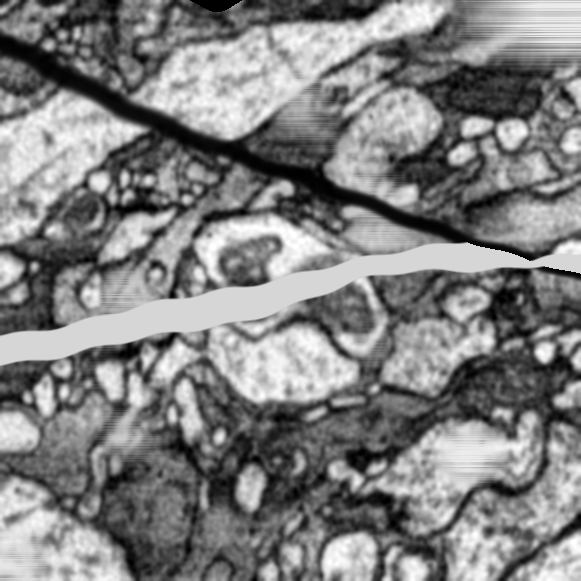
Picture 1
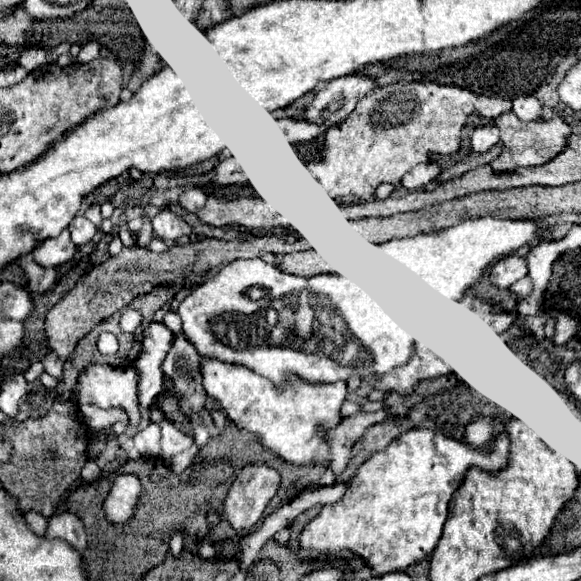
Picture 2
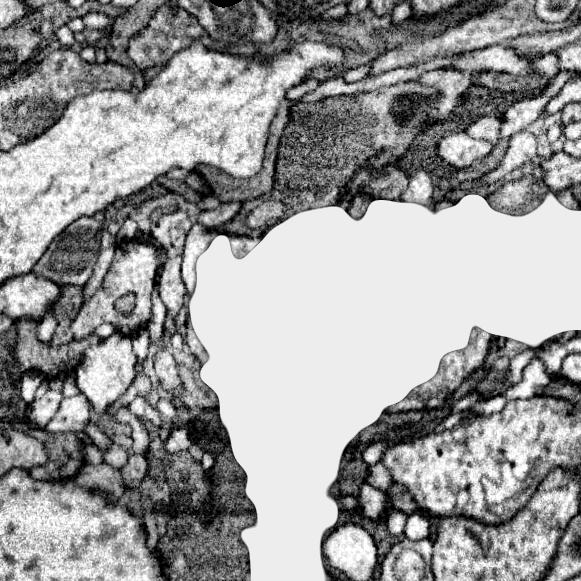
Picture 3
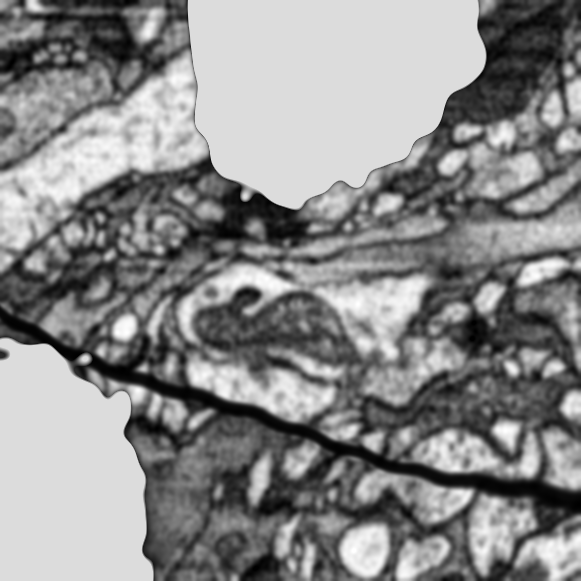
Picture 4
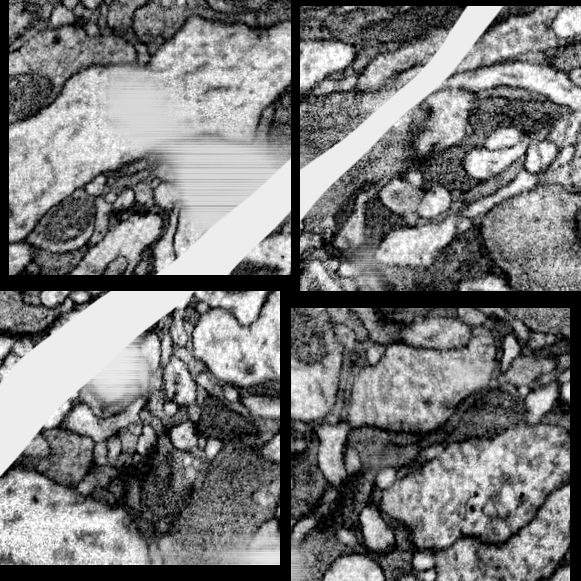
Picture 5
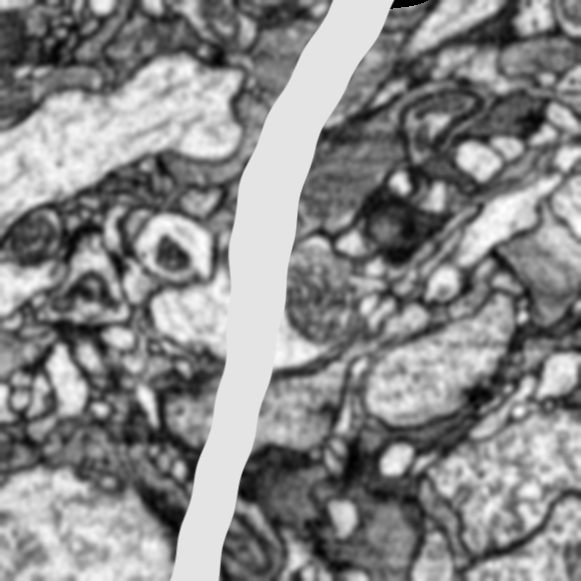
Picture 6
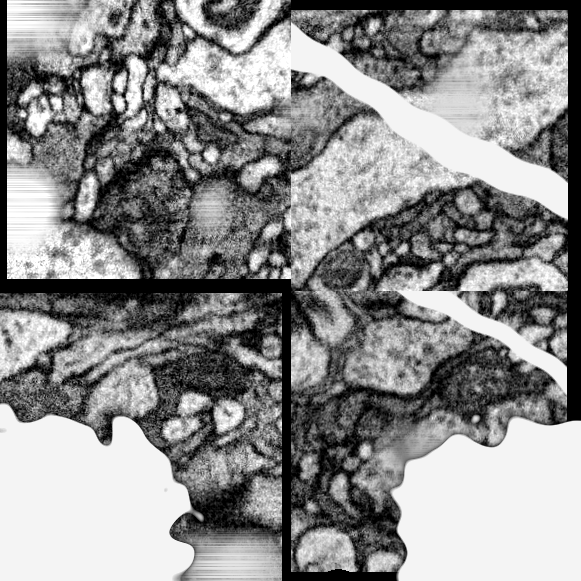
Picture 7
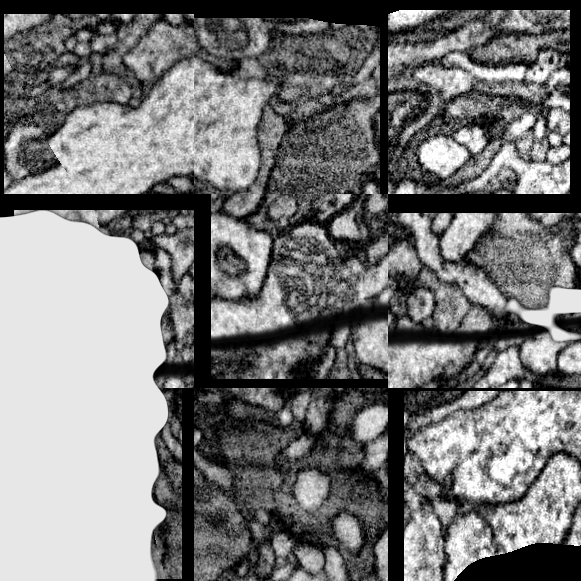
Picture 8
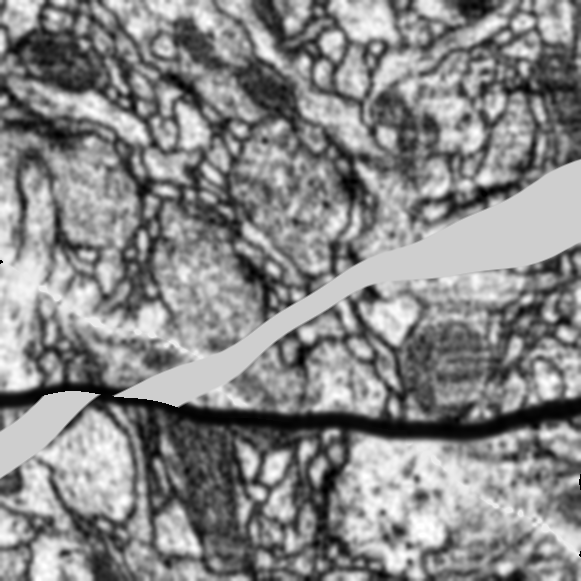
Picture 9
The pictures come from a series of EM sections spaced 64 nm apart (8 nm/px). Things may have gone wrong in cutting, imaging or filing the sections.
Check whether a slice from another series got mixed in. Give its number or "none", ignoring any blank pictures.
9

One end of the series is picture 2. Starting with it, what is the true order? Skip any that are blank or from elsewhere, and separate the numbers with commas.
2, 4, 1, 7, 5, 3, 8, 6

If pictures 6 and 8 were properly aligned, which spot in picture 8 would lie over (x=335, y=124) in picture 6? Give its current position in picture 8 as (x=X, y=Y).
(x=300, y=128)

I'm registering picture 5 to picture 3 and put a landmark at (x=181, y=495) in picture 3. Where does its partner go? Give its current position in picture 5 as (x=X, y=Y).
(x=184, y=491)

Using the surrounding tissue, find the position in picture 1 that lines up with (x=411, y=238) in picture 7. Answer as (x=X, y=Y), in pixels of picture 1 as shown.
(x=150, y=176)

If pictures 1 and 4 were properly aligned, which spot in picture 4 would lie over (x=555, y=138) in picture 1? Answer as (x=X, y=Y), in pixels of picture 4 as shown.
(x=545, y=146)

